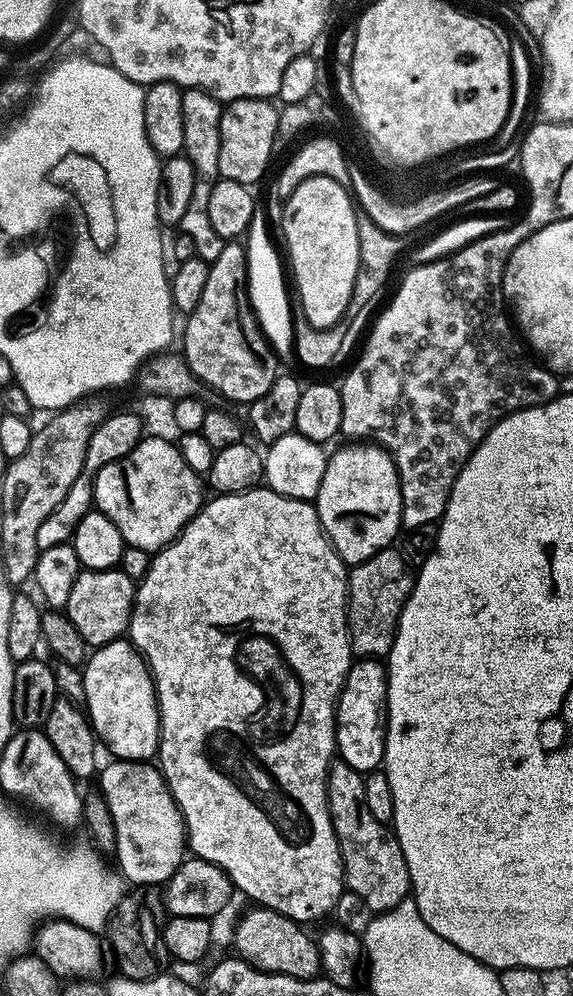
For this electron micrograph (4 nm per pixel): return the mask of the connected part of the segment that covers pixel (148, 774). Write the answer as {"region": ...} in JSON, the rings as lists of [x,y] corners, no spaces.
{"region":[[[117,759],[111,763],[99,769],[98,787],[114,818],[115,863],[125,881],[133,885],[167,885],[186,856],[184,816],[164,780],[163,772],[155,763]]]}

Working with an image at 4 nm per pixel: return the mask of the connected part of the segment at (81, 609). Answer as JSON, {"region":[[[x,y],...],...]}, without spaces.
{"region":[[[119,567],[81,570],[78,578],[74,578],[66,615],[70,622],[74,622],[78,634],[82,634],[89,649],[101,648],[104,644],[121,639],[127,633],[128,623],[132,617],[132,603],[136,600],[136,586],[137,581],[131,580]]]}

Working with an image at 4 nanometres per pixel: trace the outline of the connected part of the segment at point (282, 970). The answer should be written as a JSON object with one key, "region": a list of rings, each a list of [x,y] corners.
{"region":[[[263,906],[253,907],[253,912],[248,912],[240,920],[240,925],[236,928],[236,948],[239,959],[253,964],[262,972],[277,972],[290,978],[299,980],[315,980],[321,975],[320,967],[320,945],[315,939],[312,940],[303,932],[301,925],[297,921],[291,920],[288,916],[283,916],[280,912],[275,912],[272,908]]]}

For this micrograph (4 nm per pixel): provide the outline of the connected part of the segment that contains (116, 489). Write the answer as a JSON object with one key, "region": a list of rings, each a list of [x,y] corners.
{"region":[[[145,435],[130,454],[102,466],[92,488],[95,507],[122,534],[125,545],[155,554],[172,543],[197,516],[205,503],[206,484],[201,473],[186,466],[179,447],[160,436]]]}

